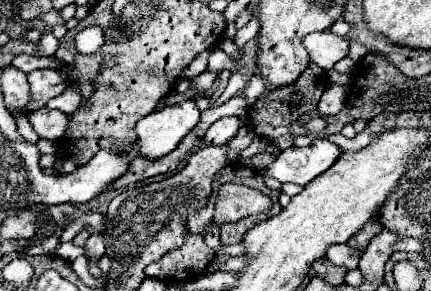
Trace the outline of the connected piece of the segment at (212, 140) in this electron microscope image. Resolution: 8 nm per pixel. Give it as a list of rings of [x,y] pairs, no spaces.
[[[223,117],[219,121],[215,121],[209,131],[205,133],[203,141],[207,145],[227,145],[239,131],[241,127],[241,119],[239,117]]]

